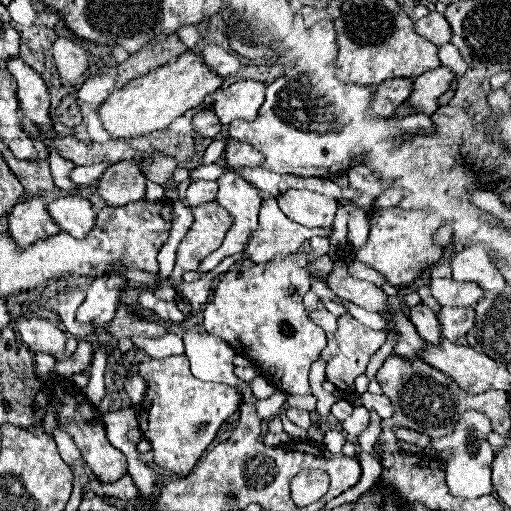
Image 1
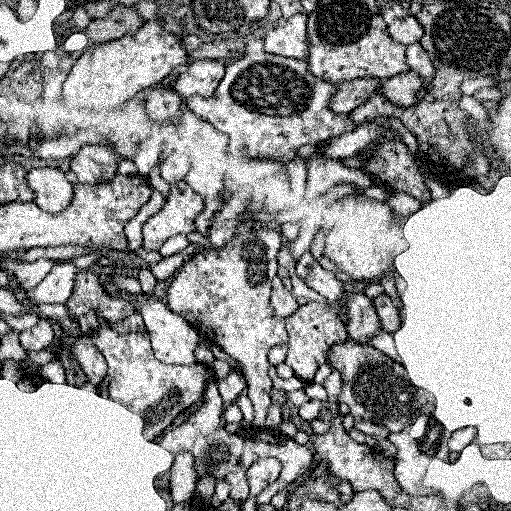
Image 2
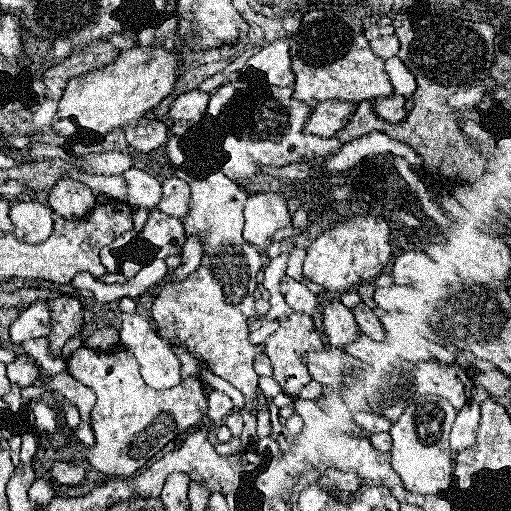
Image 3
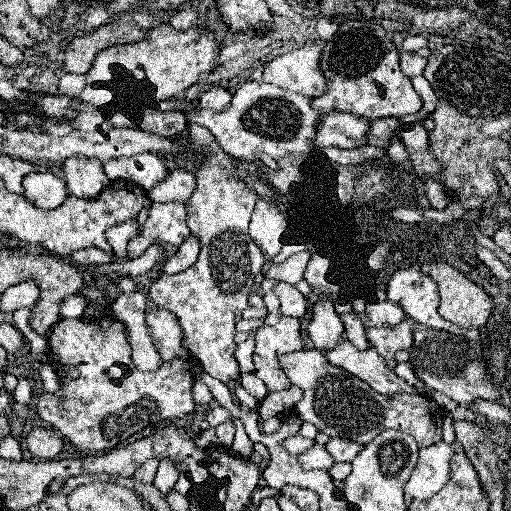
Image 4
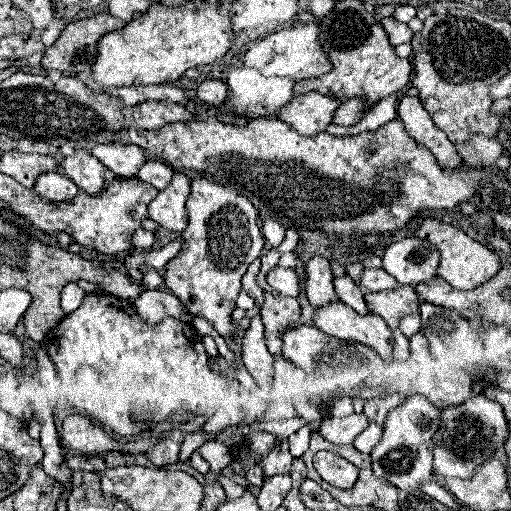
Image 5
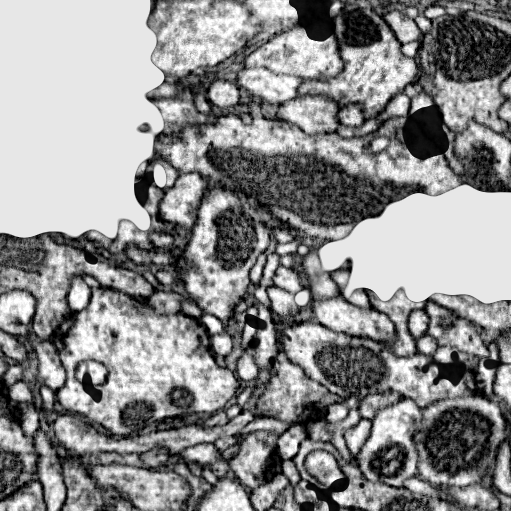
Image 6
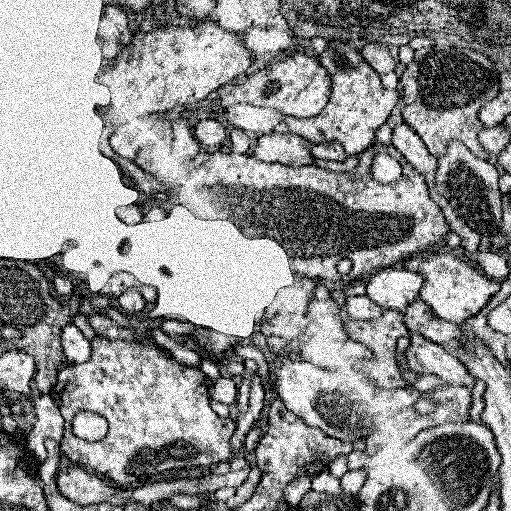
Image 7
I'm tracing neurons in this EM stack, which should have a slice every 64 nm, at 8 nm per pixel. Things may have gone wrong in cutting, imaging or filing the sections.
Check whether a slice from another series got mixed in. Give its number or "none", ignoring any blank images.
none

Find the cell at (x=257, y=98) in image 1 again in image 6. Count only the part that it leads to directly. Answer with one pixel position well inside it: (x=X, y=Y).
(x=222, y=94)

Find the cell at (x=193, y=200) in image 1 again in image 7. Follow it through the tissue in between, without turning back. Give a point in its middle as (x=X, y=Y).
(x=130, y=215)

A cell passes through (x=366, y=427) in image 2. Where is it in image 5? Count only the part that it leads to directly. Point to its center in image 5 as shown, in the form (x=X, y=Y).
(x=376, y=410)

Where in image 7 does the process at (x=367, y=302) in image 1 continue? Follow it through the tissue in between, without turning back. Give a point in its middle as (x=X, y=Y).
(x=278, y=326)

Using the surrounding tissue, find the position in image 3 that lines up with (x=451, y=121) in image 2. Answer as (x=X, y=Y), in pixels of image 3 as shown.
(x=440, y=133)

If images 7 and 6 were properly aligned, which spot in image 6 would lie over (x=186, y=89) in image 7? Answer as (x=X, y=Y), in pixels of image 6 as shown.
(x=204, y=52)

